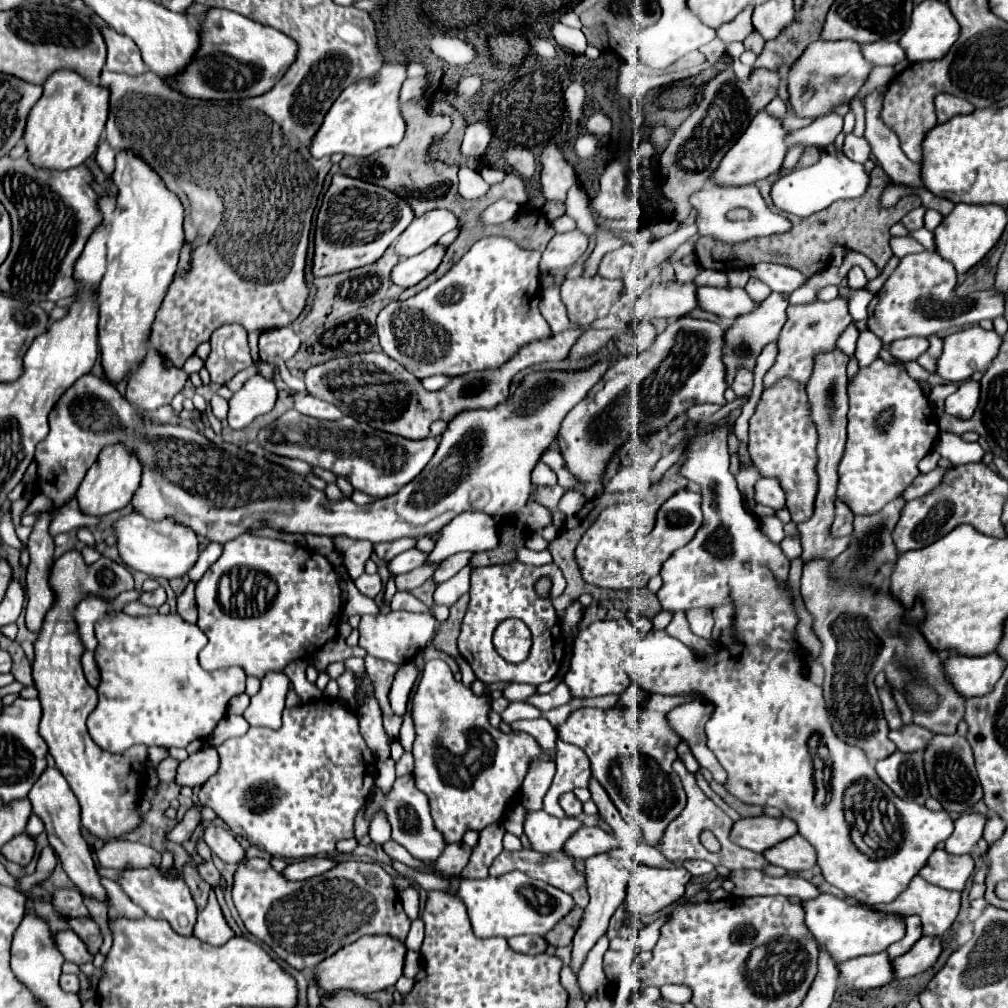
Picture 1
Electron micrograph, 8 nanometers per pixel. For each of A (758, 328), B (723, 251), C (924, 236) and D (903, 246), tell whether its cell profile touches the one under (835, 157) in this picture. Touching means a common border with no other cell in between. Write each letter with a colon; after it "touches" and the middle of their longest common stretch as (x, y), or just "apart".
A: apart
B: touches (818, 211)
C: apart
D: apart

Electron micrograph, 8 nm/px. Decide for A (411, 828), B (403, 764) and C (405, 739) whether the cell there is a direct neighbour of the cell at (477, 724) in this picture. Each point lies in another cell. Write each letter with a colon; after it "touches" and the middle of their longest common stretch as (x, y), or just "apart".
A: touches (431, 814)
B: touches (414, 760)
C: touches (414, 730)

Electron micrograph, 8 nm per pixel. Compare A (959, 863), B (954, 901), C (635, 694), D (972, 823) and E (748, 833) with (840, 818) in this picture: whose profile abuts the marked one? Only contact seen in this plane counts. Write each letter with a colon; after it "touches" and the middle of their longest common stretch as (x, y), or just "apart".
A: touches (925, 860)
B: touches (902, 891)
C: touches (640, 687)
D: touches (951, 832)
E: touches (793, 821)

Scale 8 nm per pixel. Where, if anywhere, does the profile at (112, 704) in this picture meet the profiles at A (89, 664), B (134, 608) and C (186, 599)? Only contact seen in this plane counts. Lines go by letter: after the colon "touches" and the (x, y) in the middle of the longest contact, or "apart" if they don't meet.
A: touches (98, 669)
B: touches (137, 616)
C: touches (184, 619)

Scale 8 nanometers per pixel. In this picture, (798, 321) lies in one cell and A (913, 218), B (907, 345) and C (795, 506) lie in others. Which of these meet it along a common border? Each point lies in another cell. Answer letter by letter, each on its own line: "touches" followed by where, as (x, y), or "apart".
A: apart
B: apart
C: touches (785, 378)

